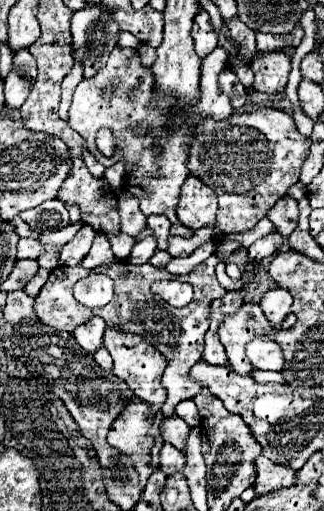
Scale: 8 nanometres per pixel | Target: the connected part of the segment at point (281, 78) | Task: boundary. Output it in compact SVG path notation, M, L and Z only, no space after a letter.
M278 51L262 53L260 57L252 59L250 69L256 75L254 81L256 91L282 93L290 75L290 55Z

